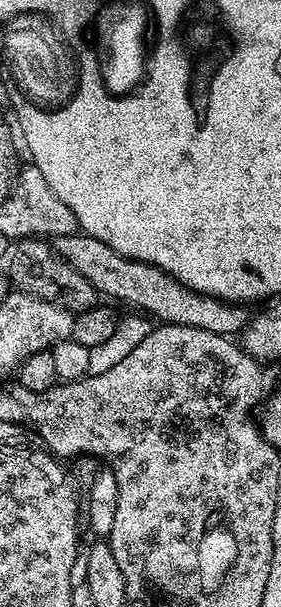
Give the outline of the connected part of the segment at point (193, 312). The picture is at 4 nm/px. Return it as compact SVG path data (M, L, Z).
M79 231L72 235L55 237L52 241L54 252L66 261L73 269L80 271L88 283L99 295L106 293L123 301L126 305L135 305L135 310L157 319L168 325L187 325L200 327L204 331L221 333L223 335L238 335L246 328L248 316L241 304L221 301L215 297L205 297L203 293L192 291L186 285L181 285L175 277L170 277L162 269L137 261L131 257L120 255L112 247L108 247L100 239L88 237Z

